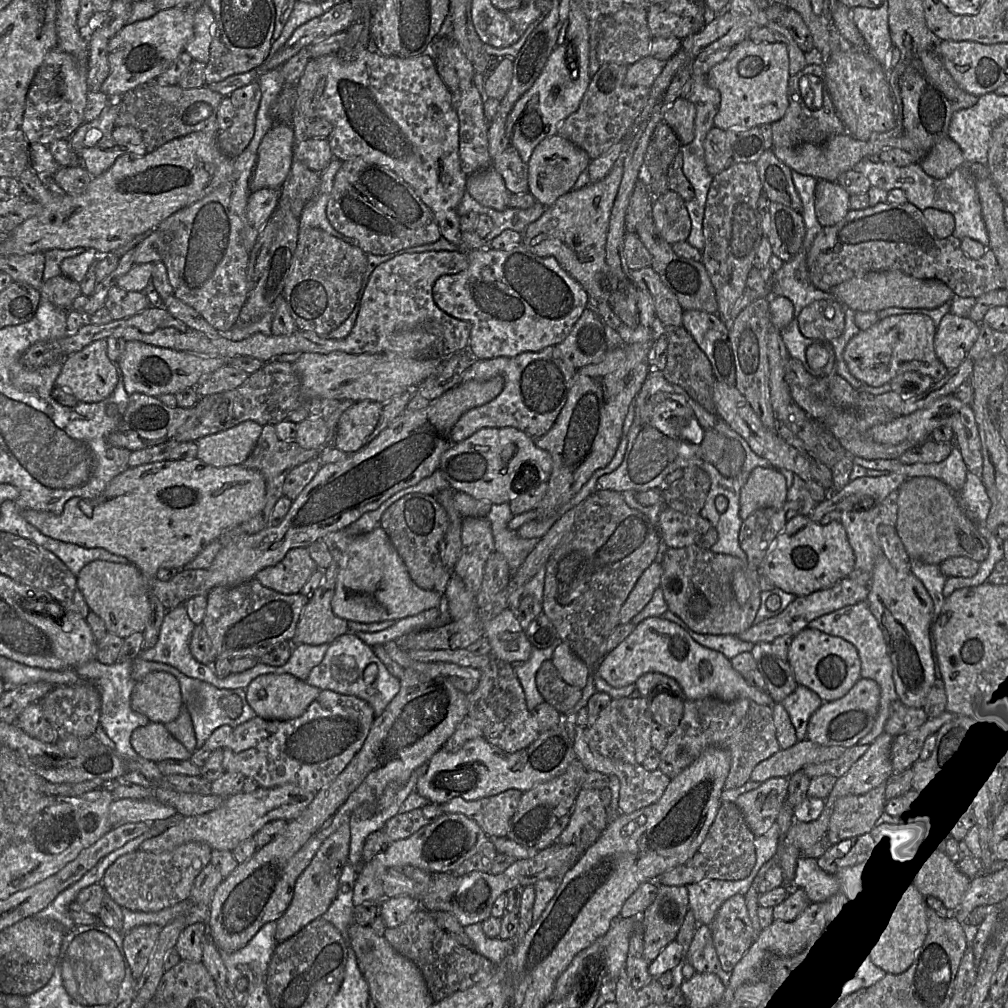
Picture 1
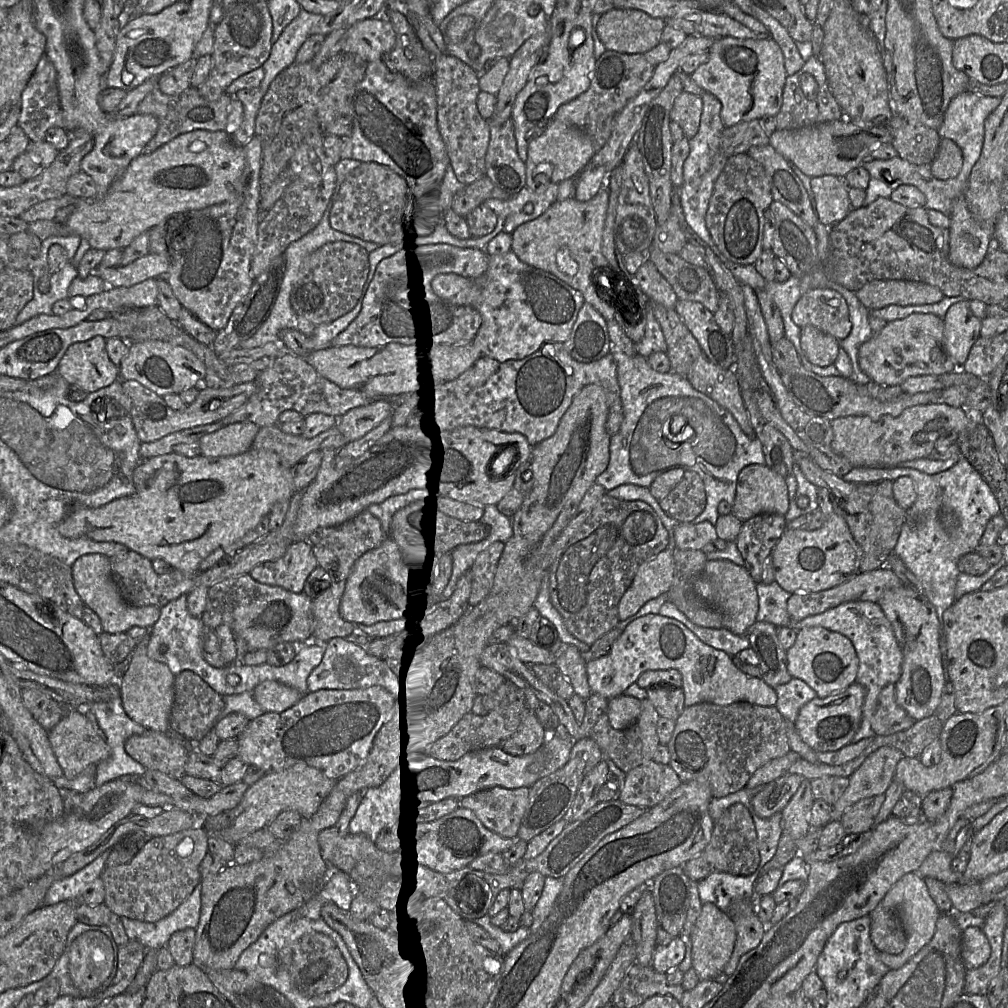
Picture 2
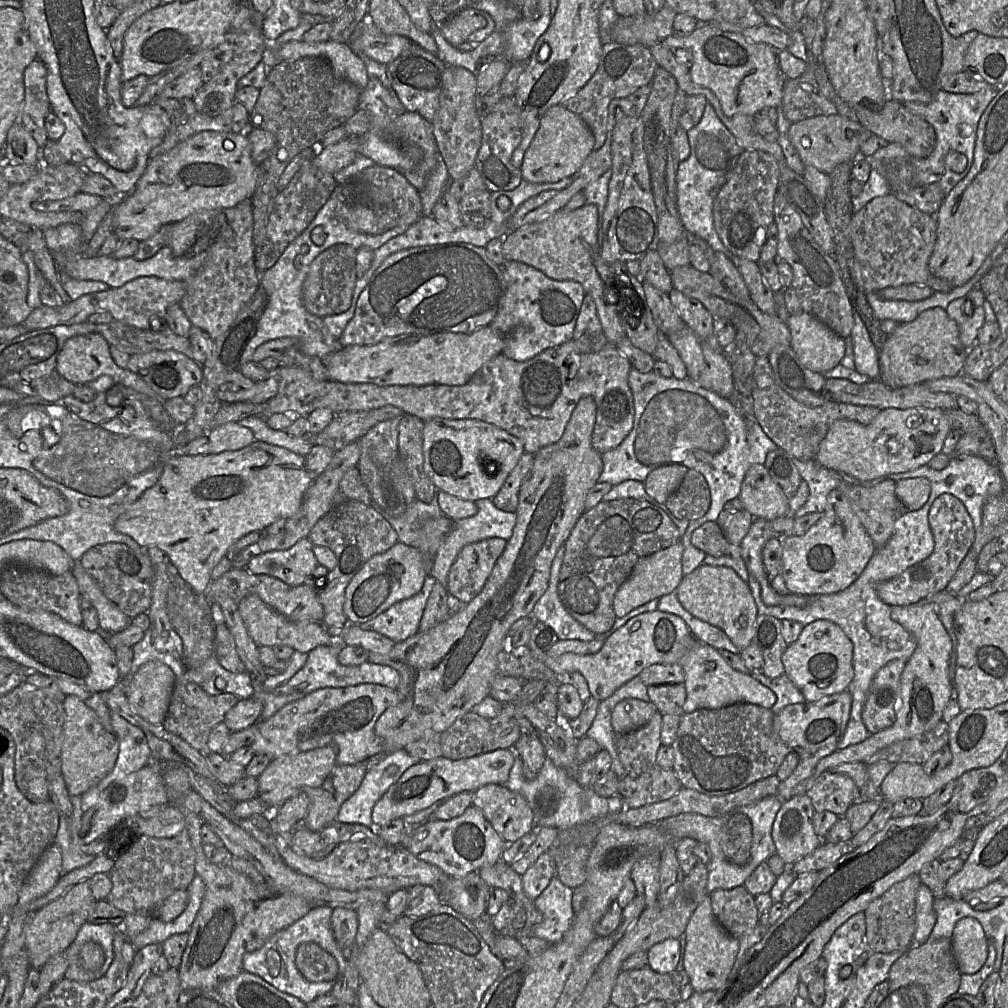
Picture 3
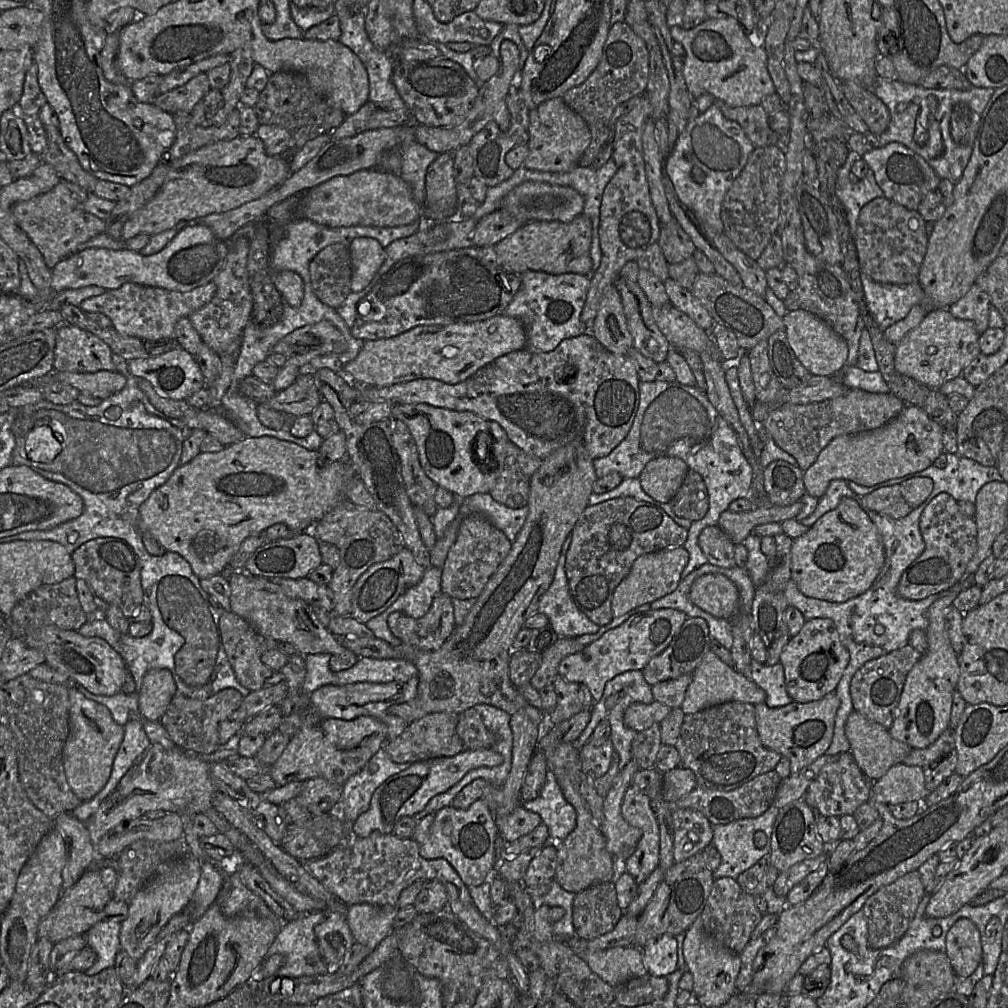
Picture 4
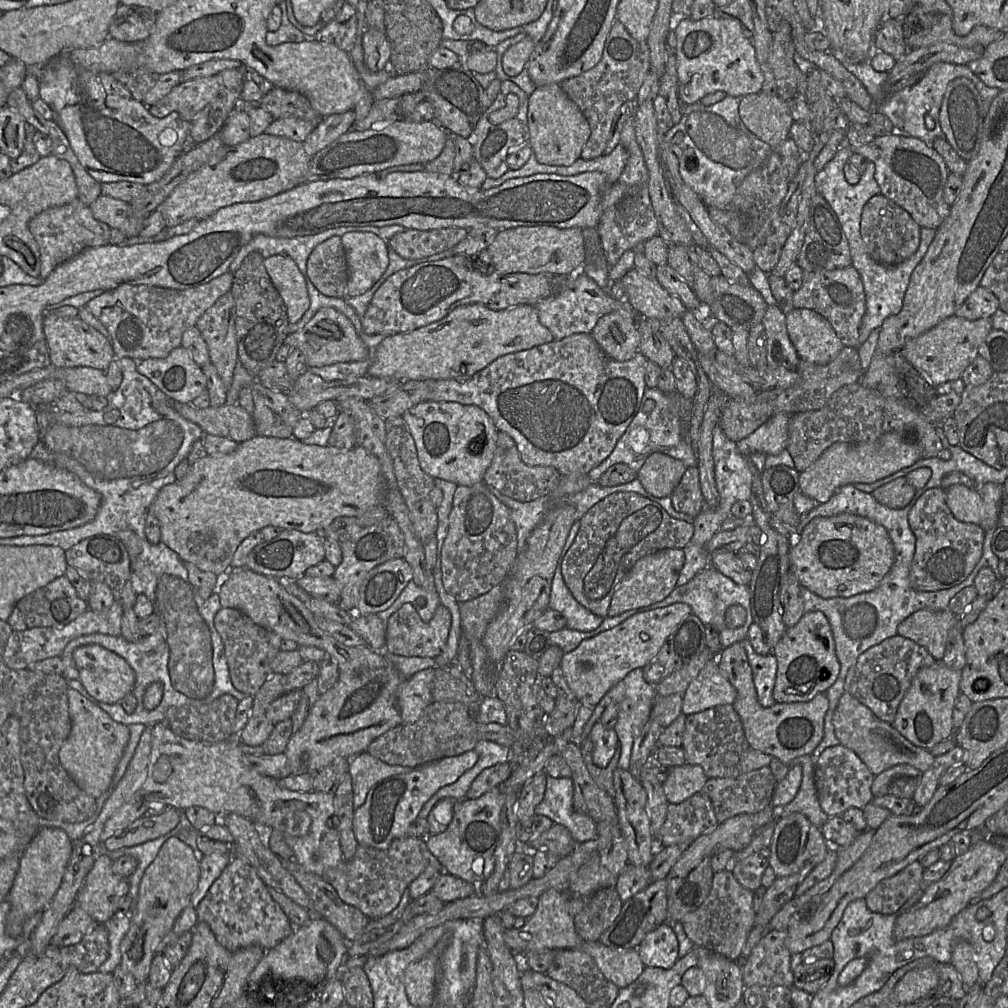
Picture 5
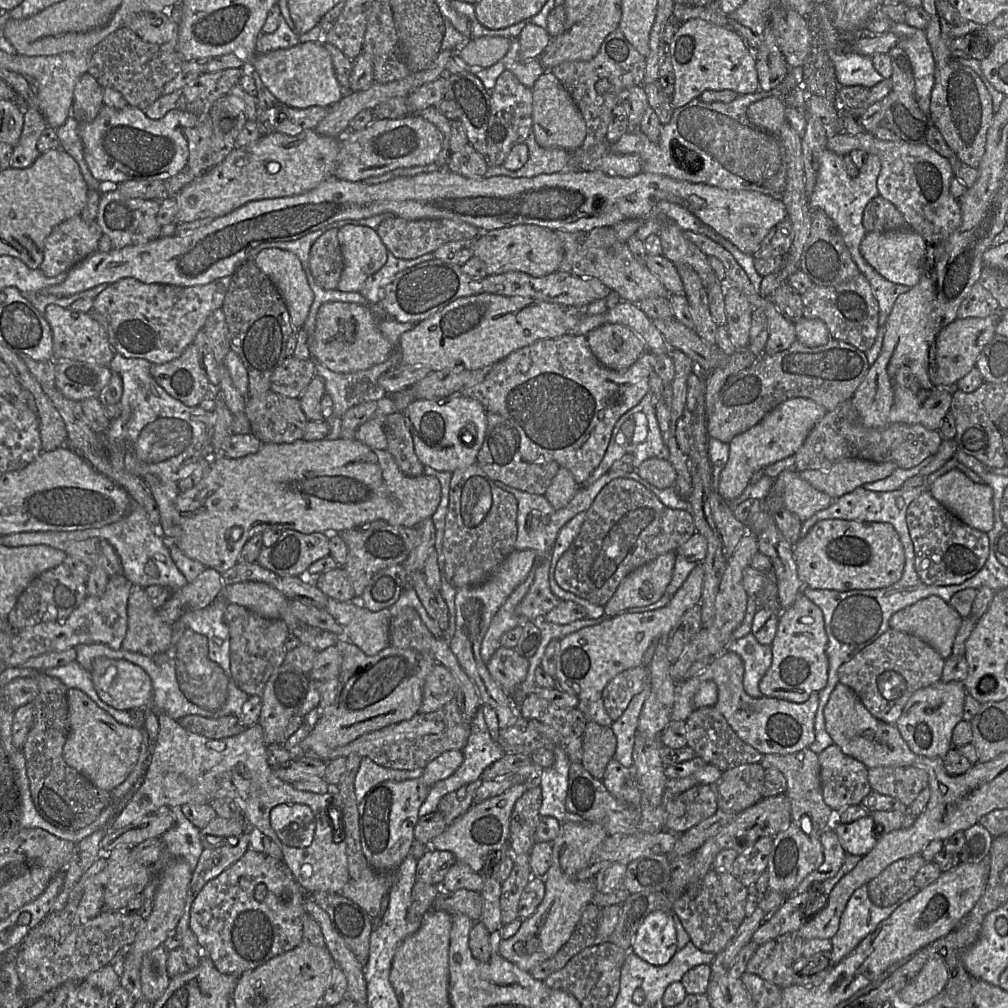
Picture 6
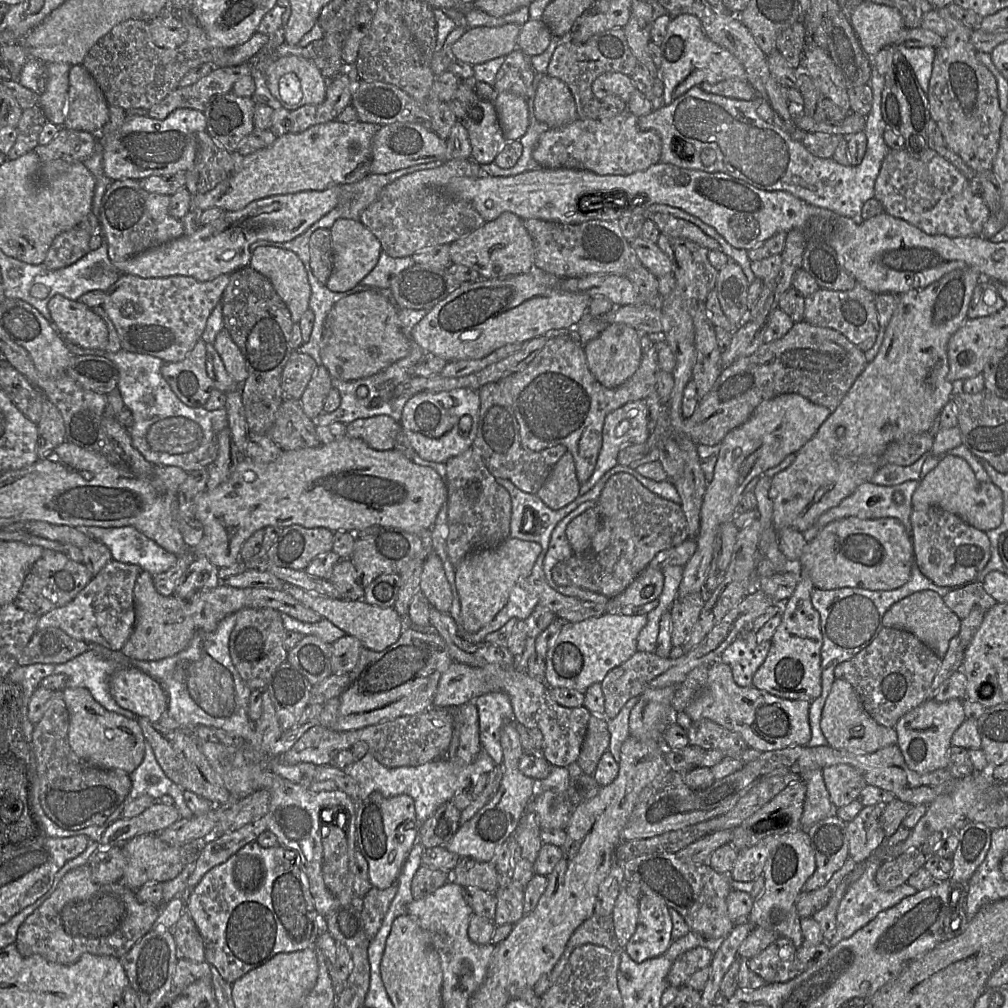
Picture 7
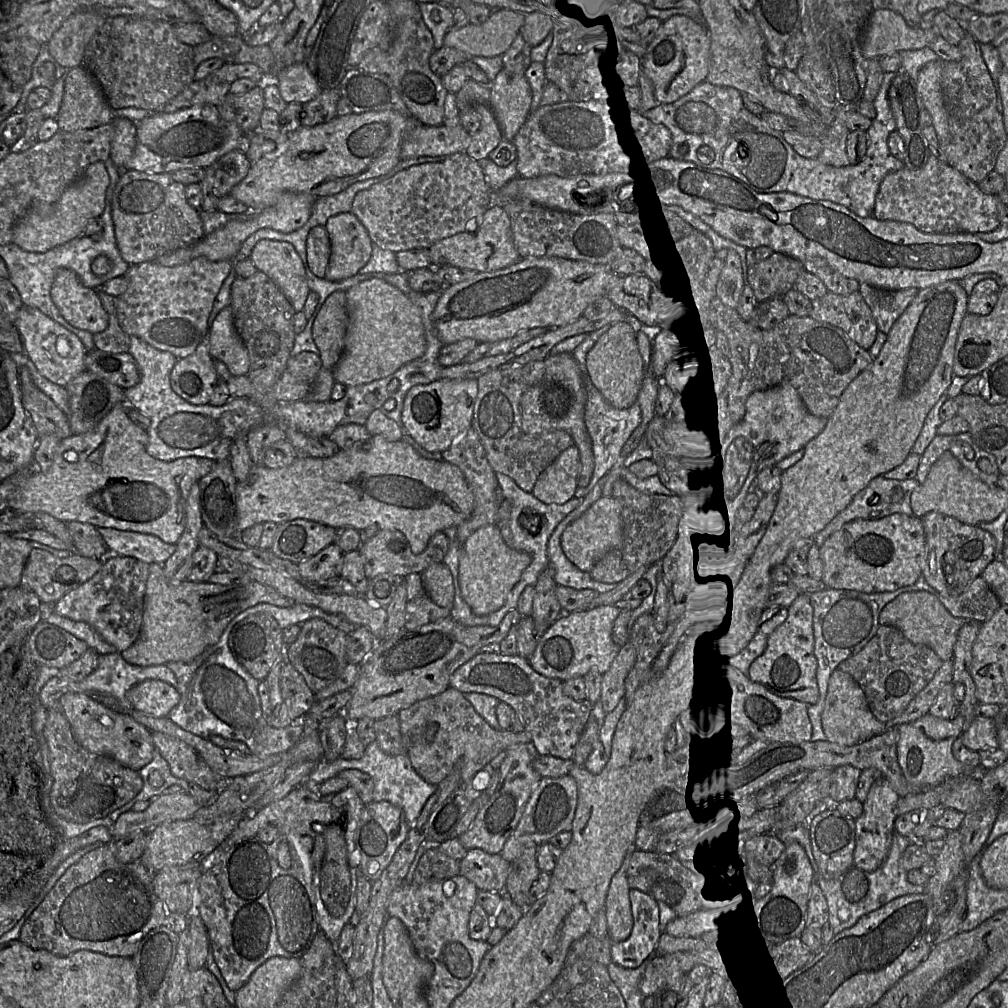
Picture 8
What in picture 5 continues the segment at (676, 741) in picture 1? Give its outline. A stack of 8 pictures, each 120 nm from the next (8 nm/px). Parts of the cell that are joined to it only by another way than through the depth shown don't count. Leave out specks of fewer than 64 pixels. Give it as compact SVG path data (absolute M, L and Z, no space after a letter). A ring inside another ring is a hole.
M730 704L716 705L706 710L686 716L682 746L685 761L688 764L699 765L708 778L733 778L741 774L769 766L772 756L754 749L747 741L741 719Z

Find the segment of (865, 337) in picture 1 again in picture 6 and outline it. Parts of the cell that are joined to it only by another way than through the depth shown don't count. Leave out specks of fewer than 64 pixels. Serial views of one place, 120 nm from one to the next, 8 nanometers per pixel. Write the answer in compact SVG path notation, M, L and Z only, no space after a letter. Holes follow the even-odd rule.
M1001 311L994 312L984 318L956 319L938 334L935 342L935 352L930 354L928 367L928 376L934 386L953 387L977 367L980 353L996 335Z

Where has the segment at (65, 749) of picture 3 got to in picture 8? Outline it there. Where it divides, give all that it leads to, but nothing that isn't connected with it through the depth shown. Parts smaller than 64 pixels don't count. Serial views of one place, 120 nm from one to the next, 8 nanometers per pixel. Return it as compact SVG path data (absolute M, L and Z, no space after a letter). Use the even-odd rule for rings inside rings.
M65 693L58 703L70 724L74 738L86 750L111 757L135 771L152 760L155 750L152 732L135 721L129 713L105 707L86 693Z

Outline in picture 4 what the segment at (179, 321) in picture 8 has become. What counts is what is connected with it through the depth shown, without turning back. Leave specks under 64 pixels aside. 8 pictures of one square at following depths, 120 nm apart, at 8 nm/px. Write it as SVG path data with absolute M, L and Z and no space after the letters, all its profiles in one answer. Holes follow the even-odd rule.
M212 281L186 292L125 283L118 289L106 290L102 295L85 299L79 308L84 313L104 314L110 319L112 328L122 335L151 342L173 340L177 321L182 317L189 317L207 304L215 295L216 289Z

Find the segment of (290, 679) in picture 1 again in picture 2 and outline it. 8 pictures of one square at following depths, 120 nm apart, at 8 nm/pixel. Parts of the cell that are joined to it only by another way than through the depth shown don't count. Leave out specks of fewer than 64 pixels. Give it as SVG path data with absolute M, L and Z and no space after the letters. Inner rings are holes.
M266 680L253 690L255 701L264 712L283 712L295 705L303 696L298 690L277 681Z

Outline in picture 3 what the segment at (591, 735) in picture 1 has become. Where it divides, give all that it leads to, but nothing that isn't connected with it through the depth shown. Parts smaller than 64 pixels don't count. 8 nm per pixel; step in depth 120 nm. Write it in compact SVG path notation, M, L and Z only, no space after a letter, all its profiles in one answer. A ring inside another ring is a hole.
M656 711L642 727L625 734L615 735L618 757L626 774L637 778L652 765L656 764L656 755L660 741L662 714Z

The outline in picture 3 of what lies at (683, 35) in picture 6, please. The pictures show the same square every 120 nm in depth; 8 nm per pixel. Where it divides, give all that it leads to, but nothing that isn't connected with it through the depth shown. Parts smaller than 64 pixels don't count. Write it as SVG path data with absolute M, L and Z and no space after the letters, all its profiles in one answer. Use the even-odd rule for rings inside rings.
M711 23L699 25L685 37L670 35L661 44L673 51L682 48L692 53L693 64L689 69L692 81L711 90L717 96L722 111L727 117L737 114L757 116L763 108L781 106L786 78L780 69L777 52L770 45L747 40L742 34L723 31Z

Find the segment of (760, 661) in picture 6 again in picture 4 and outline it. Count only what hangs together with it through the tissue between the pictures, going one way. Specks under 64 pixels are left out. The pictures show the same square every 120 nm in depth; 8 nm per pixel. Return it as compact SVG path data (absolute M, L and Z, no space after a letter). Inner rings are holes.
M751 661L749 677L766 692L765 703L770 708L794 701L786 690L784 668L781 662L774 665Z

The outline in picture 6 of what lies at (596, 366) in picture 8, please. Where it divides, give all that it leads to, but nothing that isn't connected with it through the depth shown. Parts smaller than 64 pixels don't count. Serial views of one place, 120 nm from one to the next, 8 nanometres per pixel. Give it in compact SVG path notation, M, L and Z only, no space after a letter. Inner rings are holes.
M618 323L600 326L590 331L586 339L597 360L615 371L628 369L647 350L636 332Z

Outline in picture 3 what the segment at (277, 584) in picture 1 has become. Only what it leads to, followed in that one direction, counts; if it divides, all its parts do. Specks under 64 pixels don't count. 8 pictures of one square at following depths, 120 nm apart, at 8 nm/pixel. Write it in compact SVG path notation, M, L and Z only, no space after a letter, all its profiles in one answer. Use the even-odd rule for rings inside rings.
M308 537L302 538L289 549L274 550L252 557L247 563L246 569L254 575L268 575L278 578L288 585L299 586L305 583L307 577L319 565L313 547L314 544Z

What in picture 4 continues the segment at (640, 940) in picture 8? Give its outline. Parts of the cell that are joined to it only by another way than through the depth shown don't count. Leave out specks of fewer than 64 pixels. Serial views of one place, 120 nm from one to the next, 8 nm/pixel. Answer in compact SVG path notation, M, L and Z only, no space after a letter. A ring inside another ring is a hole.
M663 934L640 948L646 968L655 976L667 976L677 968L677 940L673 935Z

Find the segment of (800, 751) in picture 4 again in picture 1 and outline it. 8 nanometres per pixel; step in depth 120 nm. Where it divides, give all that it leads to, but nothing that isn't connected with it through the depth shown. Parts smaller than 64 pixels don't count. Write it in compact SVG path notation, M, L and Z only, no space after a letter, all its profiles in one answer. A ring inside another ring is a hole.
M860 678L843 697L823 702L810 716L807 739L825 746L852 747L872 729L880 702L880 687L872 679ZM774 777L762 782L751 791L738 796L735 804L755 835L763 835L776 822L783 804L787 800L789 778Z

